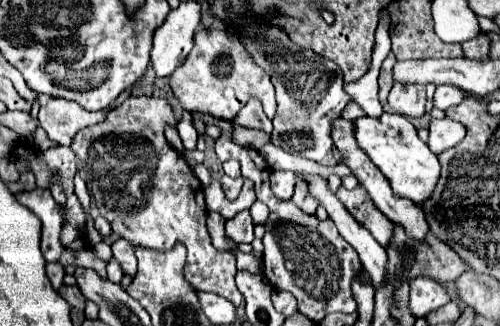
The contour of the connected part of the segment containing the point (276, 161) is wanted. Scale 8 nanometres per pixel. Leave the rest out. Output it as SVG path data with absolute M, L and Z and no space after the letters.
M268 143L260 149L260 153L264 155L266 163L270 165L270 169L286 169L286 171L294 171L294 173L318 173L322 175L324 179L330 175L330 173L338 173L340 177L348 175L348 167L344 167L342 163L338 163L336 167L324 167L316 161L308 161L300 155L292 155L292 153L286 153L284 149Z

